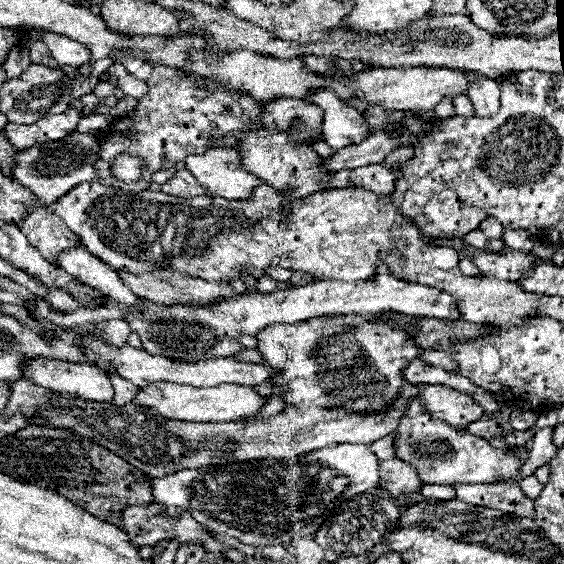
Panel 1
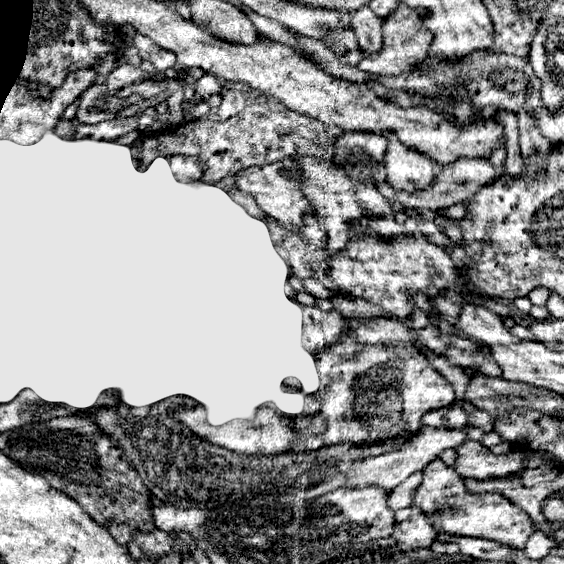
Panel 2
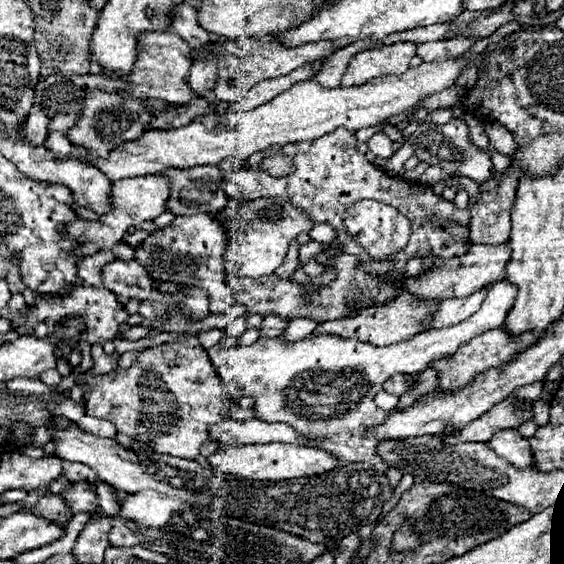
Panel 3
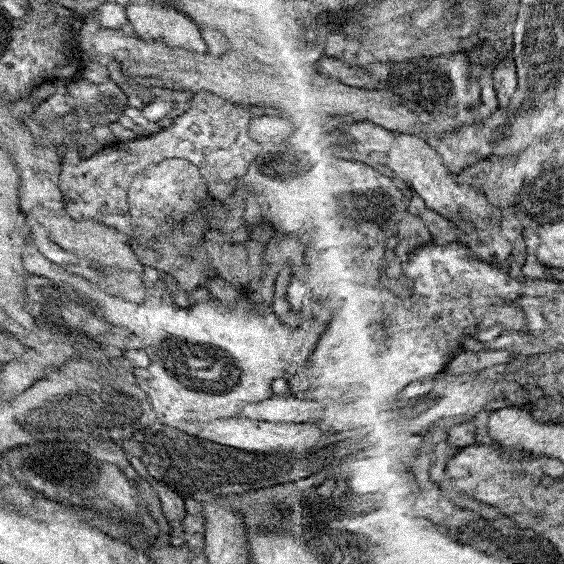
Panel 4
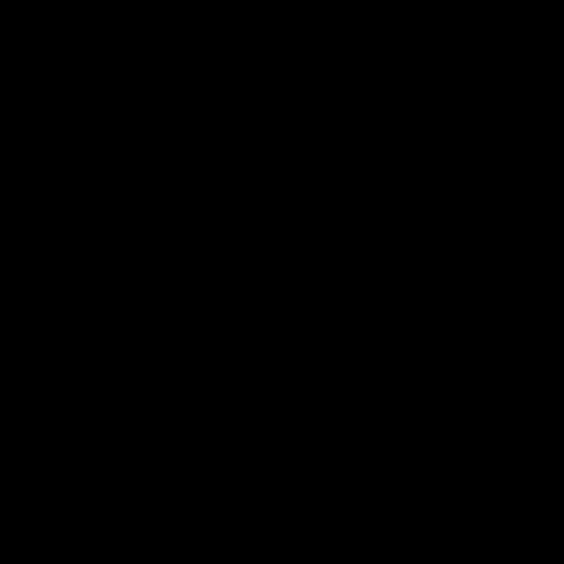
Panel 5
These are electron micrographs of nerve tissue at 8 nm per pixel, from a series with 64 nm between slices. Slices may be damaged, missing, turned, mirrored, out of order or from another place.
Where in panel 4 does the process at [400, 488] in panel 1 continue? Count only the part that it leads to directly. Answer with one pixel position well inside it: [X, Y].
[432, 502]

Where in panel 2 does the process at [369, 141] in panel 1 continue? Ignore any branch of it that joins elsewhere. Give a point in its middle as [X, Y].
[457, 183]

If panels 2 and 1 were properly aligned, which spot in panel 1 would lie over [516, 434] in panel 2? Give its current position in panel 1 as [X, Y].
[490, 378]

